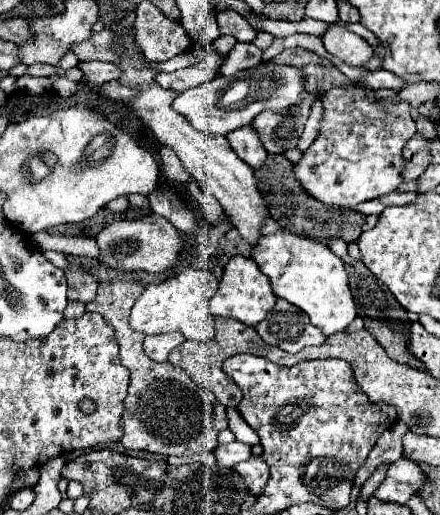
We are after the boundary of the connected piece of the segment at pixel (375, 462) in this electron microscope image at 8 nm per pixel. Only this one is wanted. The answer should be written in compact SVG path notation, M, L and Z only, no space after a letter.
M398 421L376 441L374 451L368 455L368 461L357 471L354 484L362 486L380 465L392 463L402 457L404 433L408 433L408 425L404 421Z

